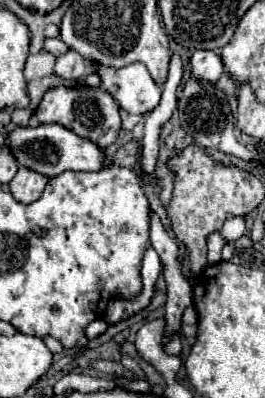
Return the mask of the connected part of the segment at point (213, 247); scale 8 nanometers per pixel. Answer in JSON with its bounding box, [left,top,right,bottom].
[208,231,226,265]

